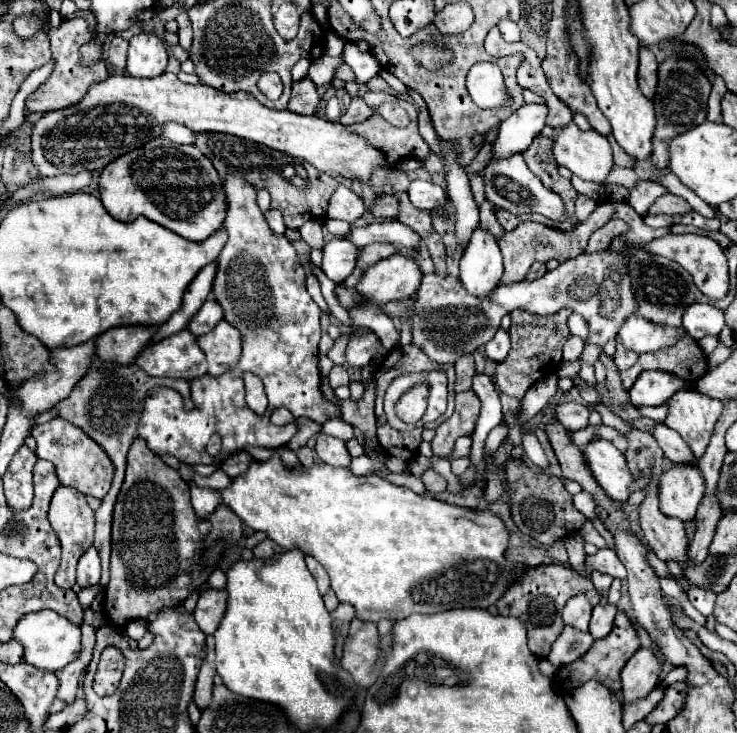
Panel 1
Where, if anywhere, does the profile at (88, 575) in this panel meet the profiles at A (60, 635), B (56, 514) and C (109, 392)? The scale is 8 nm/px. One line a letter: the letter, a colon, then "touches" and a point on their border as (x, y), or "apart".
A: apart
B: touches (78, 561)
C: touches (99, 560)

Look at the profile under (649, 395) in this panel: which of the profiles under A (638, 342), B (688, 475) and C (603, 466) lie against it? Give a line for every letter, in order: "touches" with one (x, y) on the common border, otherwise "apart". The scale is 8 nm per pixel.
A: apart
B: apart
C: apart

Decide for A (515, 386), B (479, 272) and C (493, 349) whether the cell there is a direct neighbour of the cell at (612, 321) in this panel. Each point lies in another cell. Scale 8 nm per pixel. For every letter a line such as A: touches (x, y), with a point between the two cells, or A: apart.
A: touches (541, 315)
B: touches (472, 294)
C: touches (492, 336)

